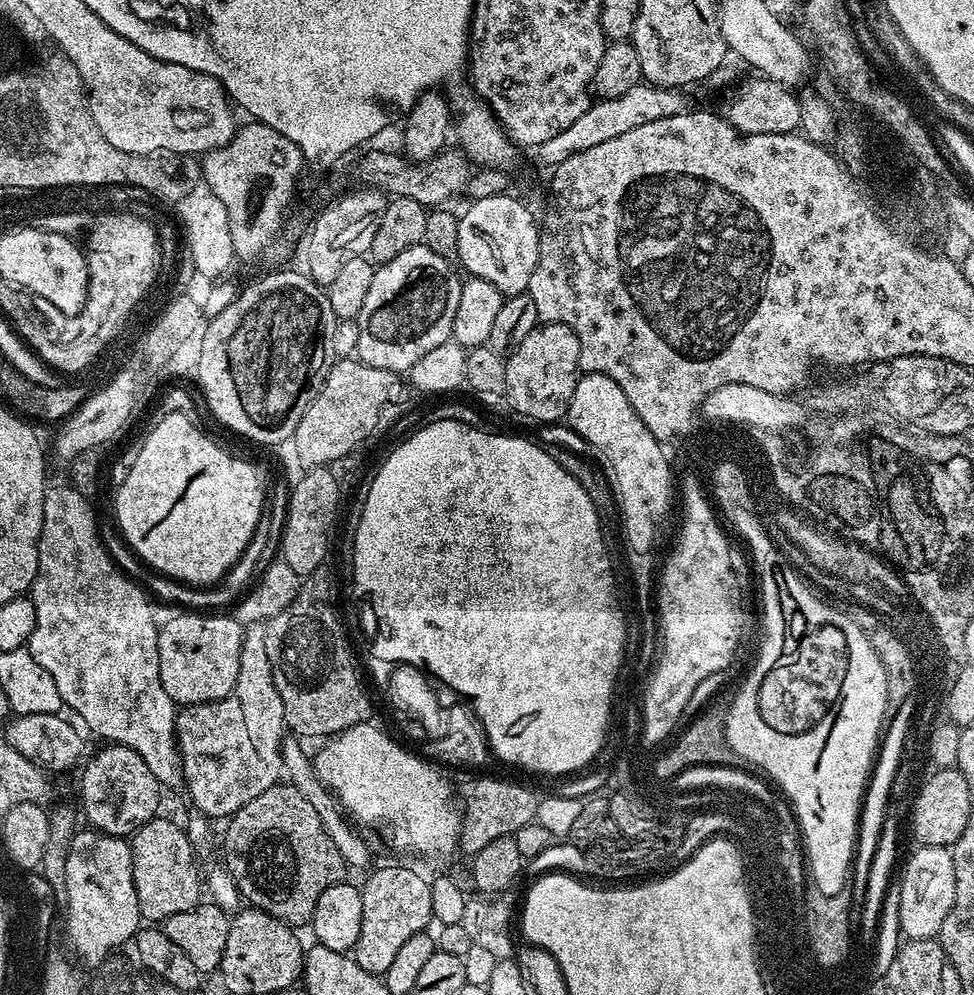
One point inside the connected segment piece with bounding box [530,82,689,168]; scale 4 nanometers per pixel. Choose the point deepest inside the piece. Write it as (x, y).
(604, 119)

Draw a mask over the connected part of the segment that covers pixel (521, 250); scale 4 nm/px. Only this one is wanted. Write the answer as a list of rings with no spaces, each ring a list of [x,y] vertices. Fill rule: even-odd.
[[[509,194],[487,196],[481,200],[473,199],[472,205],[465,210],[464,216],[458,219],[458,258],[459,267],[468,271],[469,277],[477,276],[490,286],[494,286],[505,298],[510,296],[523,296],[530,286],[530,278],[534,274],[534,266],[538,266],[538,250],[540,249],[539,233],[532,228],[529,219],[531,210],[522,199],[515,200]]]

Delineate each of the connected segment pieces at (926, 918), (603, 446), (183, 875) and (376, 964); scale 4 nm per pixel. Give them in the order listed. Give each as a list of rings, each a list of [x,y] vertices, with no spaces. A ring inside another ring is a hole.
[[[920,846],[915,850],[900,876],[900,901],[894,913],[899,920],[899,931],[908,940],[931,940],[939,937],[942,922],[946,922],[946,914],[954,906],[954,858],[949,849],[938,846]]]
[[[584,372],[577,379],[566,423],[581,436],[590,452],[592,448],[595,463],[612,489],[617,506],[624,503],[618,515],[626,521],[626,536],[632,540],[634,553],[634,574],[644,586],[648,548],[654,546],[654,522],[664,520],[668,507],[674,504],[674,468],[668,465],[665,445],[638,418],[634,406],[630,406],[630,398],[622,394],[622,386],[614,378],[606,378],[606,374]]]
[[[158,814],[132,833],[130,843],[134,890],[138,894],[140,914],[145,921],[163,922],[201,903],[202,872],[200,868],[196,869],[198,856],[179,823],[176,825],[174,821],[167,820],[164,814]]]
[[[380,868],[368,876],[360,888],[362,894],[362,930],[358,930],[358,942],[354,959],[362,970],[371,976],[383,977],[394,962],[394,954],[414,934],[425,931],[433,923],[430,906],[430,883],[423,880],[412,868]]]

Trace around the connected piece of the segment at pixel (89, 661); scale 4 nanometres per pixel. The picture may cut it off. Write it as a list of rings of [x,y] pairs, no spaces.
[[[65,486],[65,488],[49,487],[44,493],[44,513],[42,514],[42,534],[38,542],[38,574],[34,578],[30,589],[30,599],[34,606],[34,630],[30,634],[26,647],[29,650],[42,670],[46,670],[54,678],[54,683],[58,686],[58,694],[63,700],[65,709],[73,708],[78,715],[84,719],[84,724],[96,736],[101,736],[101,741],[130,746],[130,750],[138,750],[142,754],[142,762],[150,766],[150,774],[165,789],[180,788],[184,782],[184,773],[180,770],[180,754],[176,751],[176,713],[178,705],[162,690],[162,680],[158,674],[158,619],[152,613],[152,604],[149,593],[143,587],[140,588],[128,576],[123,576],[116,569],[114,561],[108,557],[108,552],[104,549],[104,544],[100,541],[100,528],[96,525],[96,512],[92,509],[93,501],[80,493],[77,488]]]

